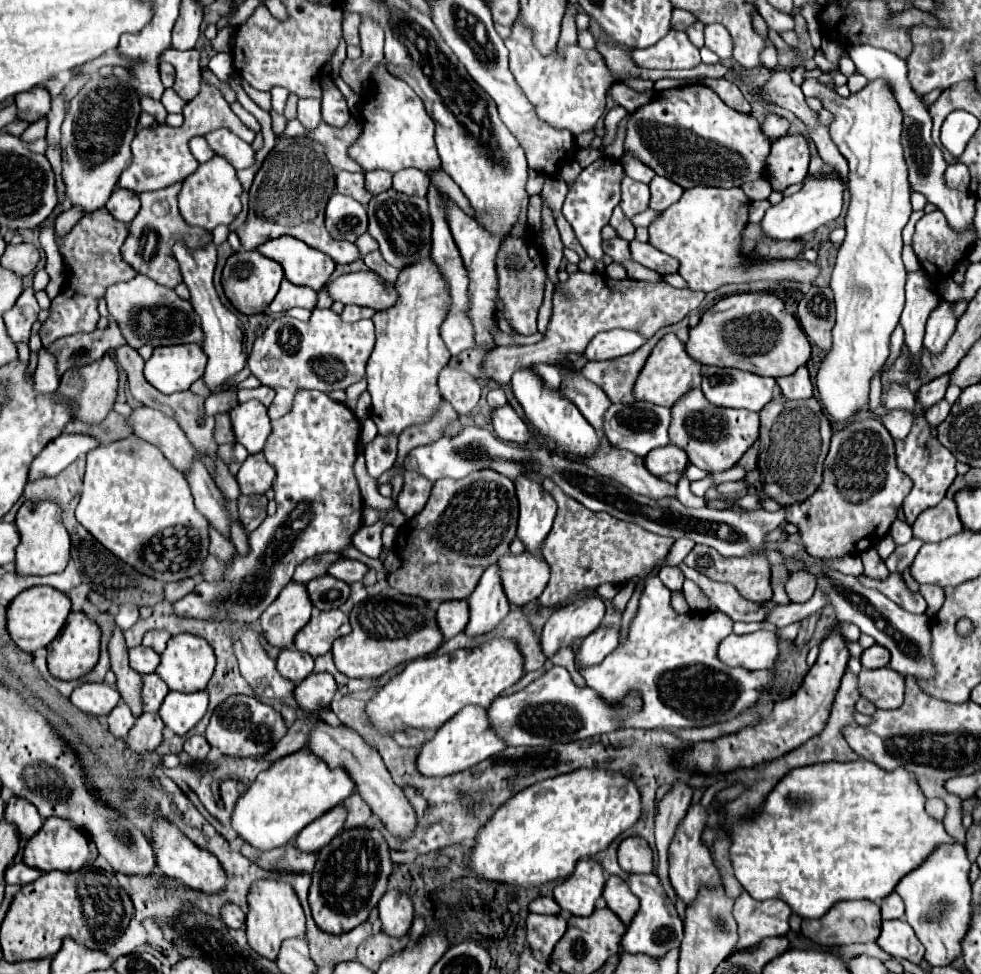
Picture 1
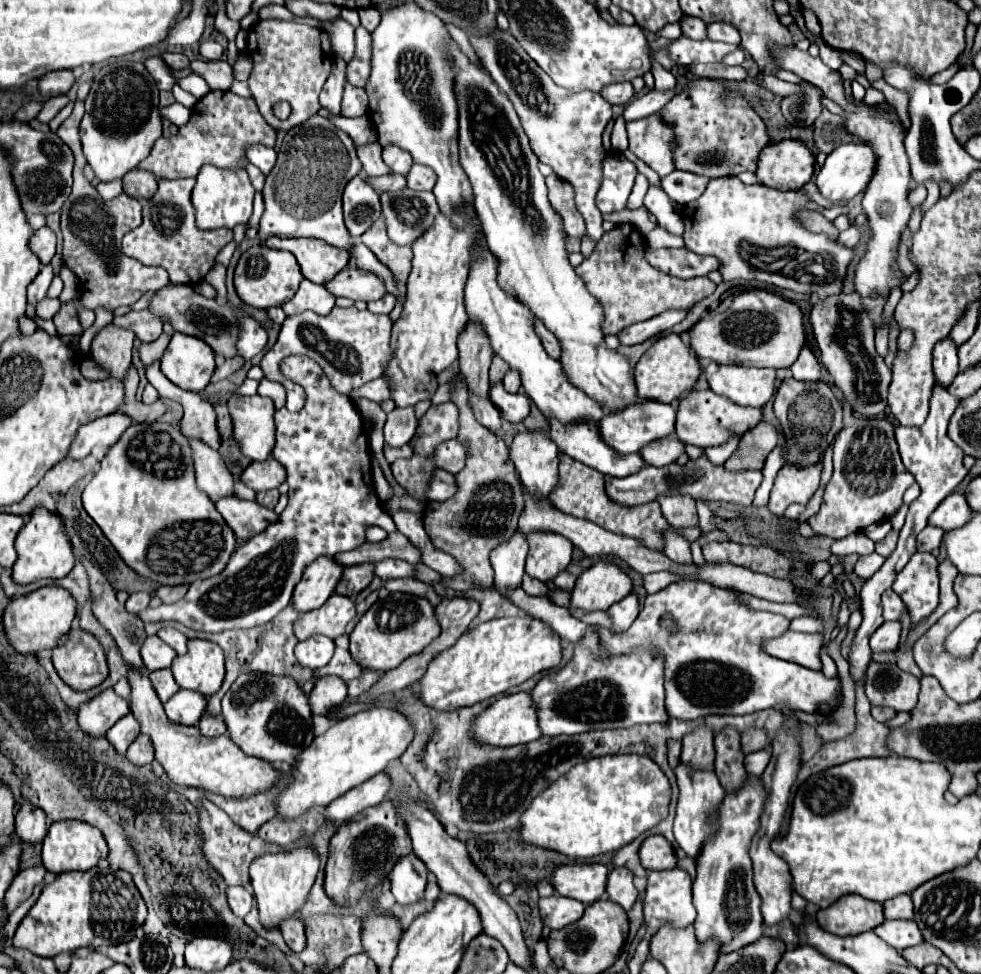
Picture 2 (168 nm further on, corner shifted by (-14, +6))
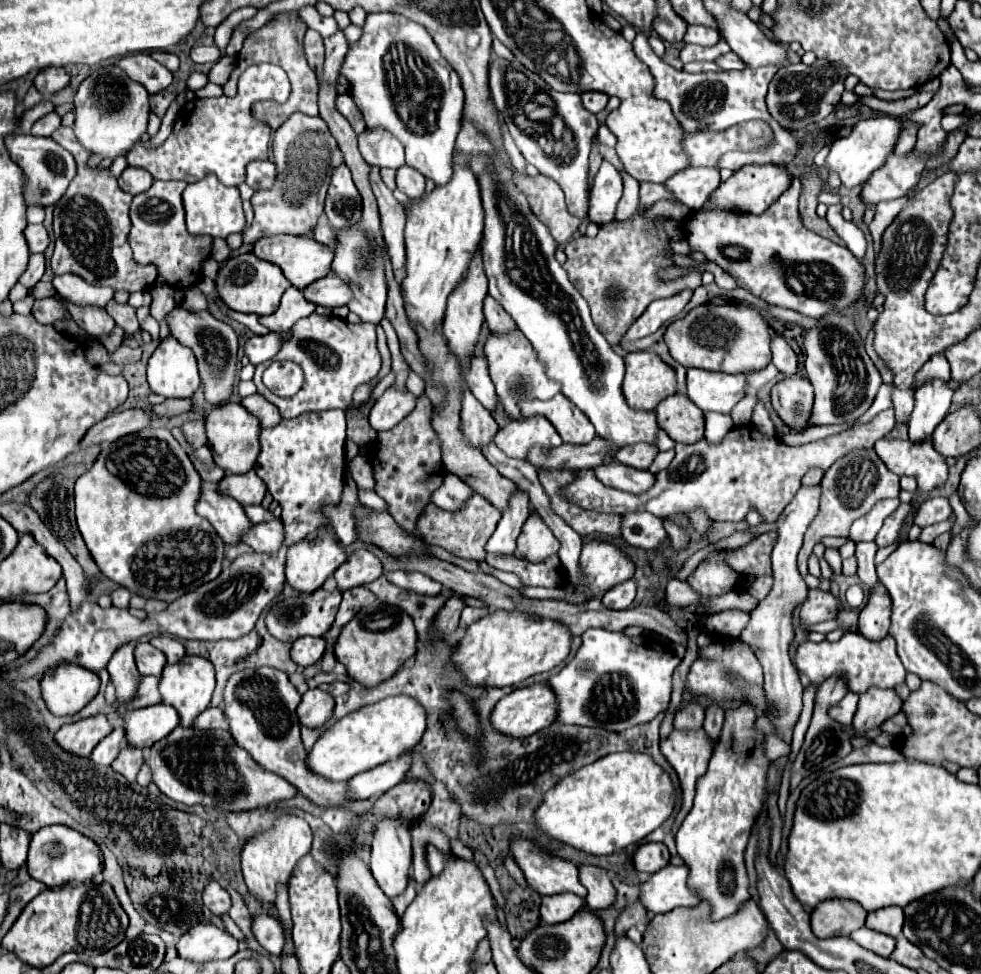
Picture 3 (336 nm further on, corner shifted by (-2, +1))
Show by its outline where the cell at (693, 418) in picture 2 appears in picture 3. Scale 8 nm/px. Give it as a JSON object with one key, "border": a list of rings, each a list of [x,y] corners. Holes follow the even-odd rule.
{"border":[[[670,395],[656,407],[658,425],[676,443],[696,443],[704,437],[704,413],[686,395]]]}

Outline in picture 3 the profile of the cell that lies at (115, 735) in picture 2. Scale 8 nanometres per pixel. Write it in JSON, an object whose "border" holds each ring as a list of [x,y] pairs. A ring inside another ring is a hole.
{"border":[[[116,727],[110,735],[106,735],[106,737],[96,745],[96,749],[92,751],[90,759],[92,759],[96,765],[106,765],[106,767],[108,767],[108,765],[118,757],[122,745],[124,745],[124,729],[122,729],[122,727]]]}

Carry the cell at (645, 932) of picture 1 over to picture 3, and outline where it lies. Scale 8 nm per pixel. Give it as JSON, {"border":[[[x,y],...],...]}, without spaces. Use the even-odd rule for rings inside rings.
{"border":[[[668,865],[640,885],[640,901],[650,915],[656,915],[672,911],[676,907],[694,907],[700,903],[700,897],[688,887],[688,865]]]}

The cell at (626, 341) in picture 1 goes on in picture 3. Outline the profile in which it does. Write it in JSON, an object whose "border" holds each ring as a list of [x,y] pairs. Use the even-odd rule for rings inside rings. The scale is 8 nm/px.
{"border":[[[684,289],[684,291],[680,291],[672,297],[652,301],[652,305],[648,305],[648,309],[632,323],[632,327],[624,335],[624,341],[640,339],[640,337],[646,337],[646,335],[654,333],[666,321],[678,317],[678,313],[686,307],[690,297],[692,297],[692,289]]]}

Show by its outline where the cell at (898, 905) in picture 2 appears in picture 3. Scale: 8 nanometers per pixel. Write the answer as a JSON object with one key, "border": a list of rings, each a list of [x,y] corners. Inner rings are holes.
{"border":[[[884,907],[872,911],[868,913],[864,923],[864,927],[890,937],[898,937],[902,933],[902,925],[904,925],[904,911],[900,907]]]}

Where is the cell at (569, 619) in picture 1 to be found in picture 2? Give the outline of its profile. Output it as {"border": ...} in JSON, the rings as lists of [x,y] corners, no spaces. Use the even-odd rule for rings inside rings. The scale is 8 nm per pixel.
{"border":[[[598,562],[588,568],[572,590],[570,606],[584,612],[606,612],[632,590],[630,578],[612,562]]]}

